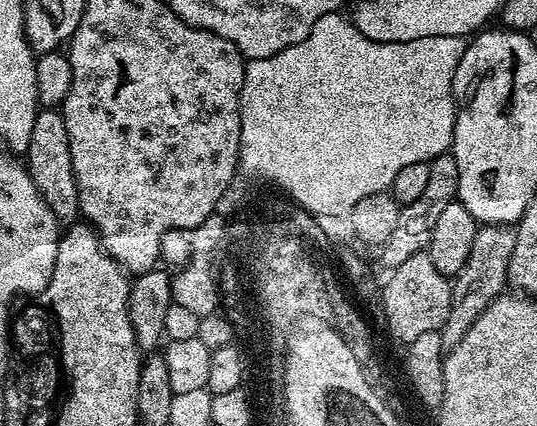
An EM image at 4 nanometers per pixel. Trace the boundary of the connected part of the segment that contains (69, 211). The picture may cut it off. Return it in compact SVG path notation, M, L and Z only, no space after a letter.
M42 109L32 127L31 140L24 156L26 170L32 177L38 192L59 224L69 225L79 216L79 189L72 169L71 150L68 146L68 133L64 126L61 110Z

